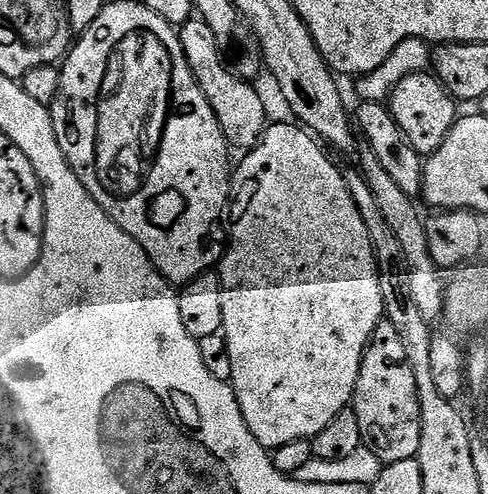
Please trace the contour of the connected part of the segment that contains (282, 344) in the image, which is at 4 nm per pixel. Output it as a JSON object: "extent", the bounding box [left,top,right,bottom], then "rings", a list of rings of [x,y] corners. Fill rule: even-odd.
{"extent":[219,122,386,452],"rings":[[[281,122],[281,123],[279,123],[279,124],[278,124],[278,126],[273,126],[273,125],[270,125],[270,126],[269,126],[269,127],[268,127],[268,129],[266,129],[266,131],[265,131],[265,133],[264,133],[264,134],[262,134],[262,136],[261,136],[261,140],[260,140],[260,142],[258,142],[258,143],[257,143],[257,145],[256,145],[256,146],[254,146],[254,147],[253,147],[253,149],[252,149],[252,150],[250,150],[250,151],[248,151],[248,153],[246,153],[246,154],[245,154],[245,155],[244,155],[244,157],[242,157],[242,158],[245,158],[245,159],[243,159],[243,160],[242,160],[242,162],[241,162],[241,167],[239,167],[239,168],[238,168],[238,170],[237,170],[237,167],[236,167],[236,170],[235,170],[235,178],[236,178],[236,181],[237,181],[237,178],[238,178],[238,180],[239,180],[239,181],[241,181],[241,182],[242,182],[242,184],[243,184],[243,185],[245,185],[245,186],[246,186],[246,188],[247,188],[247,189],[249,189],[249,190],[253,190],[253,195],[251,195],[251,196],[250,196],[250,198],[249,198],[249,203],[247,203],[247,204],[246,204],[246,206],[245,206],[245,211],[243,211],[243,212],[242,212],[242,214],[241,214],[241,215],[239,215],[239,216],[238,216],[238,218],[237,218],[237,223],[235,223],[235,224],[234,224],[234,226],[233,226],[233,243],[231,243],[231,244],[230,244],[230,246],[229,246],[229,250],[228,250],[228,246],[227,246],[227,249],[226,249],[226,250],[225,250],[225,251],[224,251],[224,254],[223,254],[223,257],[222,257],[222,259],[221,259],[221,261],[220,261],[220,263],[219,263],[219,277],[220,277],[220,280],[221,280],[221,289],[222,289],[222,290],[223,290],[223,320],[222,320],[222,321],[221,321],[221,324],[222,324],[222,327],[223,327],[223,333],[224,333],[224,335],[225,335],[225,338],[226,338],[226,342],[227,342],[227,348],[228,348],[228,349],[229,349],[229,350],[230,350],[230,356],[231,356],[231,372],[232,372],[232,373],[233,373],[233,376],[232,376],[232,379],[231,379],[231,385],[232,385],[232,388],[233,388],[233,391],[234,391],[234,392],[235,392],[235,396],[236,396],[236,397],[237,397],[237,399],[238,399],[238,400],[239,400],[239,408],[240,408],[240,409],[241,409],[241,411],[242,411],[242,412],[243,412],[243,420],[247,420],[247,428],[248,428],[248,429],[249,429],[249,431],[250,431],[250,432],[251,432],[251,436],[255,436],[255,440],[259,440],[259,444],[260,444],[260,445],[261,445],[261,446],[263,446],[263,447],[265,447],[265,449],[266,449],[266,450],[268,450],[268,451],[270,451],[270,452],[272,452],[272,451],[274,451],[274,450],[278,450],[278,448],[280,448],[280,446],[282,446],[282,445],[283,445],[283,444],[291,444],[291,443],[292,443],[292,442],[294,442],[294,441],[295,441],[295,440],[311,440],[311,439],[312,439],[312,438],[313,438],[313,437],[315,437],[315,436],[316,436],[316,434],[318,434],[318,433],[319,433],[319,432],[323,432],[323,428],[327,428],[327,424],[331,424],[331,420],[335,420],[335,416],[339,416],[339,412],[343,412],[343,411],[344,411],[344,410],[345,410],[345,409],[347,409],[347,407],[348,407],[348,406],[349,406],[349,405],[350,405],[350,403],[352,403],[352,401],[353,401],[353,393],[354,393],[354,392],[355,392],[355,384],[356,384],[356,383],[357,383],[357,381],[358,381],[358,380],[359,380],[359,368],[360,368],[360,367],[361,367],[361,365],[362,365],[362,364],[363,364],[363,356],[364,356],[364,355],[365,355],[365,350],[366,350],[366,348],[368,348],[368,347],[369,347],[369,342],[370,342],[370,341],[371,341],[371,340],[372,340],[372,338],[373,338],[373,333],[374,333],[374,332],[375,332],[375,328],[376,328],[376,327],[377,327],[377,326],[378,326],[378,324],[380,324],[380,323],[381,323],[381,321],[382,321],[382,320],[383,320],[383,319],[384,319],[384,318],[385,318],[385,317],[386,317],[386,312],[385,312],[385,297],[384,297],[384,296],[383,296],[383,284],[382,284],[382,283],[381,283],[381,273],[379,273],[379,271],[377,271],[377,253],[375,253],[375,252],[374,252],[374,251],[373,251],[373,249],[372,249],[372,248],[371,248],[371,240],[370,240],[370,239],[369,239],[369,237],[368,237],[368,236],[367,236],[367,224],[363,224],[363,216],[359,216],[359,208],[355,208],[355,200],[351,200],[351,192],[350,192],[350,191],[349,191],[349,189],[348,189],[348,188],[347,188],[347,184],[346,184],[346,183],[345,183],[345,176],[344,176],[344,173],[342,173],[342,171],[341,171],[341,170],[340,170],[340,169],[339,169],[339,170],[338,170],[338,171],[337,171],[337,166],[336,166],[336,164],[335,164],[335,163],[333,163],[333,162],[332,162],[332,160],[331,160],[331,159],[329,159],[329,158],[328,158],[328,156],[327,156],[327,155],[325,155],[325,154],[324,154],[324,152],[323,152],[323,151],[321,151],[321,148],[323,148],[323,146],[322,146],[322,143],[321,143],[321,142],[320,142],[320,141],[318,141],[318,139],[317,139],[317,138],[316,138],[316,137],[314,137],[314,135],[313,135],[313,134],[312,134],[312,133],[310,133],[310,131],[309,131],[309,130],[308,130],[308,129],[305,129],[305,128],[302,128],[302,127],[301,127],[301,126],[300,126],[300,125],[297,125],[297,124],[292,124],[292,125],[293,125],[293,126],[288,126],[288,124],[287,124],[287,123],[285,123],[285,122]]]}

